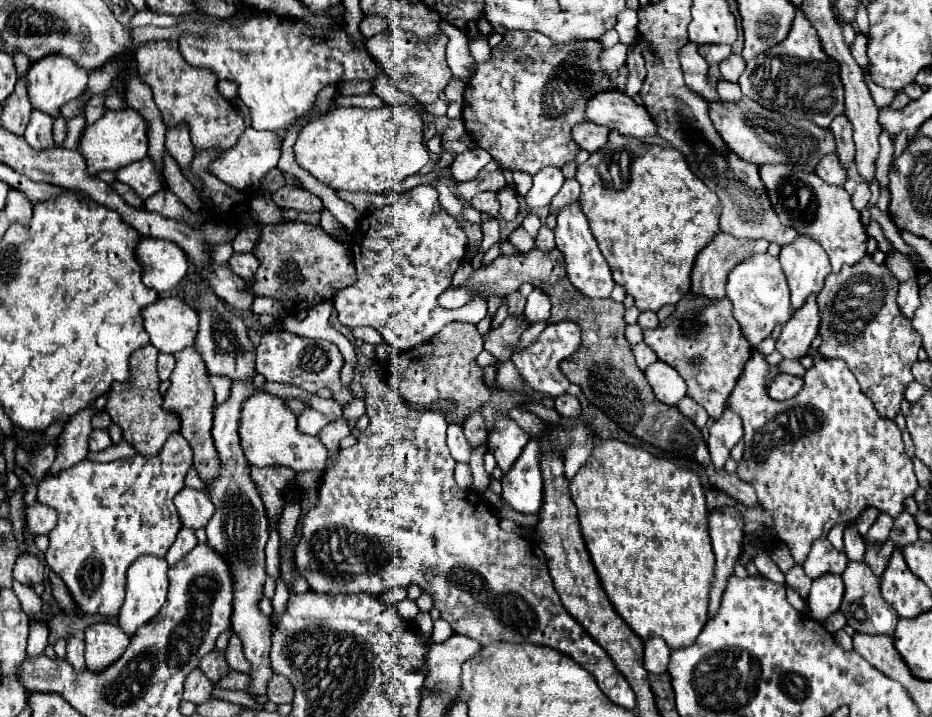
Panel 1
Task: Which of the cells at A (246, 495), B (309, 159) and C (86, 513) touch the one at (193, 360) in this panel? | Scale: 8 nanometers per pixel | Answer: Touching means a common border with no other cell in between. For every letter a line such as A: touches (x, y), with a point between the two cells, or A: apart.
A: touches (215, 446)
B: apart
C: touches (189, 446)

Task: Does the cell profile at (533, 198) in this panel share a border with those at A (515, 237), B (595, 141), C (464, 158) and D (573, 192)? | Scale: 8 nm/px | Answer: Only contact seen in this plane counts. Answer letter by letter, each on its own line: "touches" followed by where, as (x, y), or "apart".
A: apart
B: apart
C: apart
D: touches (556, 192)

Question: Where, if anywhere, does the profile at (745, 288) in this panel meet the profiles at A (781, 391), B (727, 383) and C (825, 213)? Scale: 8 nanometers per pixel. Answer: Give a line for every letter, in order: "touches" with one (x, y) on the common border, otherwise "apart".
A: apart
B: touches (739, 323)
C: apart

